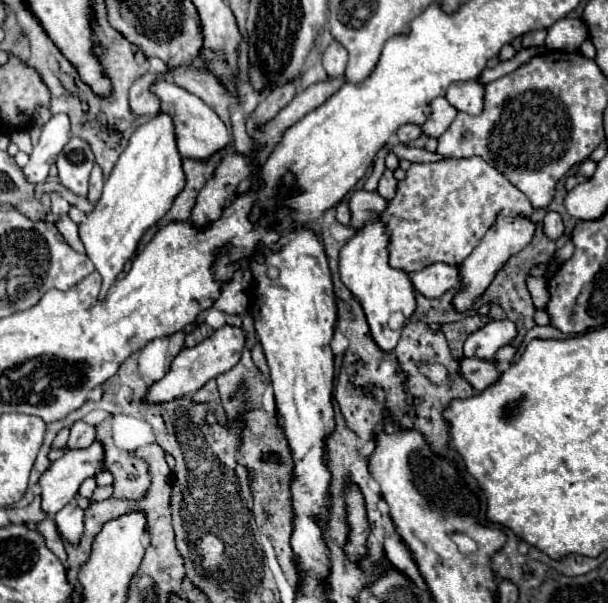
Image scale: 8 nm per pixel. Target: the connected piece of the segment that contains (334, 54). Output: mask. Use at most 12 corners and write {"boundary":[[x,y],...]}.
{"boundary":[[332,42],[322,64],[330,78],[344,76],[348,52]]}

